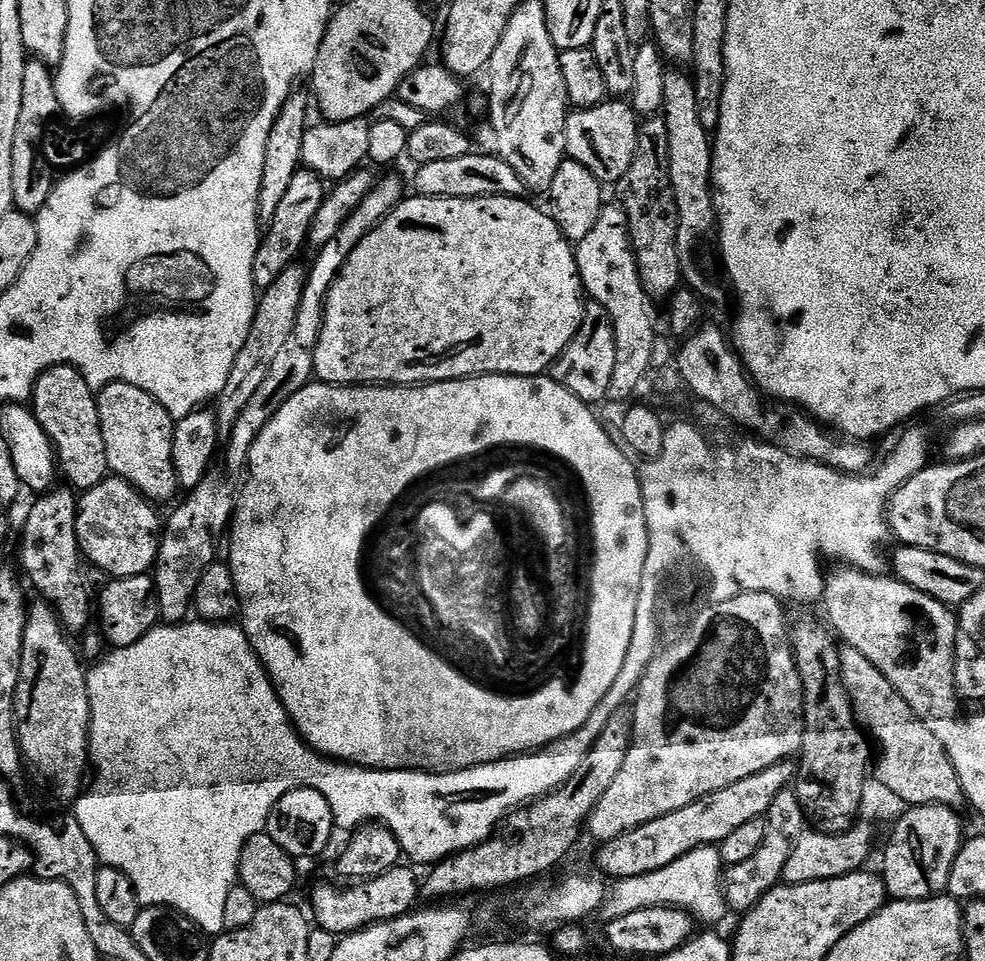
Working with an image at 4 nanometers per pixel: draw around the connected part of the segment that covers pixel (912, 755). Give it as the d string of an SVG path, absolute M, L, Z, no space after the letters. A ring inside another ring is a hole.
M849 647L841 651L840 673L844 676L857 721L878 745L878 779L882 784L894 790L908 806L944 804L948 808L956 808L963 805L964 791L942 742L938 742L926 722L922 722L922 718L910 710L906 698L902 698L902 694L898 694L898 690L886 682L886 674L882 674L882 670L878 670L870 658L865 658L858 654L858 650Z

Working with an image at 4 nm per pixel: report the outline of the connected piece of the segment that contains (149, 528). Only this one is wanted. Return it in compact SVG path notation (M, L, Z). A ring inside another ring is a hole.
M119 478L103 480L83 493L76 510L76 533L83 559L101 568L108 578L149 575L156 566L162 535L162 516L160 520L156 508L135 486Z

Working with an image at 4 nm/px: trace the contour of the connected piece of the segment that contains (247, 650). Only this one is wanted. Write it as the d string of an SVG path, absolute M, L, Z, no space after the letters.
M181 622L173 624L171 626L157 626L152 628L146 633L141 640L134 642L134 646L126 646L125 648L118 648L109 651L109 656L105 655L99 662L93 663L87 669L86 675L88 678L88 697L90 698L90 710L92 711L92 724L88 727L88 755L90 757L91 767L94 769L94 775L90 780L90 787L81 795L80 799L75 801L74 819L80 823L82 830L86 833L86 838L90 838L90 846L94 846L96 851L96 859L101 865L117 868L122 870L122 874L126 874L130 878L130 882L134 882L134 890L138 894L141 905L144 908L173 908L176 912L181 912L186 918L190 918L196 924L196 927L204 933L205 937L215 938L225 931L224 927L224 912L226 907L226 894L237 883L238 873L240 870L240 855L242 854L242 846L246 846L246 842L251 836L257 836L260 832L265 831L268 826L268 819L270 814L274 810L274 806L282 799L286 794L295 792L297 790L307 790L309 792L317 792L322 794L326 798L326 802L330 802L330 810L332 811L332 819L335 827L344 831L344 834L351 834L358 828L364 827L365 824L371 824L373 822L377 824L383 824L385 828L388 828L396 835L398 842L400 843L401 853L405 857L408 856L413 860L411 863L416 864L428 864L427 866L435 866L440 863L441 860L446 860L450 856L455 856L457 852L464 852L468 848L475 848L476 845L484 843L497 831L496 828L500 824L500 819L511 817L512 813L531 804L534 800L542 800L545 796L549 796L550 793L556 791L557 788L563 787L567 784L577 772L580 771L582 762L588 757L588 751L596 745L600 735L606 730L606 722L608 721L608 712L605 707L595 708L590 714L588 721L576 732L572 732L569 736L564 736L560 740L556 740L553 744L549 744L539 750L529 750L523 754L517 754L514 756L505 756L503 760L495 760L493 764L479 764L473 768L457 768L454 772L430 772L427 770L381 770L379 768L361 768L355 764L346 764L338 760L329 760L326 756L321 756L319 752L315 752L313 748L309 748L308 743L301 738L296 727L293 726L292 720L288 717L287 710L282 706L280 696L276 693L276 687L272 685L272 679L269 678L268 672L264 669L264 663L258 659L256 652L250 646L250 642L246 638L243 627L237 626L235 623L229 622L226 624L210 624L207 622Z

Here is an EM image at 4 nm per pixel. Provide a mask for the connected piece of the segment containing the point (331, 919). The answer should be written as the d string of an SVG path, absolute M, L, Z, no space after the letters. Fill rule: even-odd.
M397 866L397 867L391 868L391 870L389 870L386 874L382 874L378 878L374 878L373 880L369 880L367 882L356 882L356 883L353 883L351 886L344 886L348 888L335 888L335 886L332 884L324 884L321 886L321 888L314 889L312 892L312 912L313 913L311 912L311 915L314 917L314 920L315 920L314 915L316 915L315 923L322 930L326 930L330 934L334 934L337 938L343 938L343 937L352 935L352 933L354 932L360 931L361 928L366 928L374 924L382 924L390 920L397 920L399 916L409 915L409 913L411 913L413 909L417 907L416 899L419 898L420 892L422 896L422 884L421 884L421 881L420 881L420 884L418 881L416 881L416 876L414 873L411 872L411 870L413 871L411 867L408 867L409 869L404 867L405 866Z

